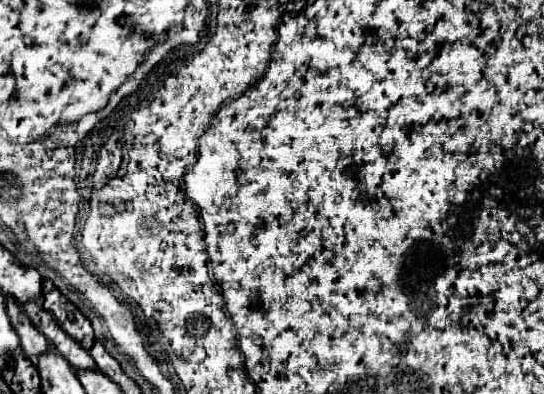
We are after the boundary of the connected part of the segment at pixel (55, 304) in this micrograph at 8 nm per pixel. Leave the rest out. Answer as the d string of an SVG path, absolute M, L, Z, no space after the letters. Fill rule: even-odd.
M49 280L43 282L43 308L55 316L59 326L73 340L77 340L85 350L91 350L91 346L95 344L91 322L69 300L65 300Z

